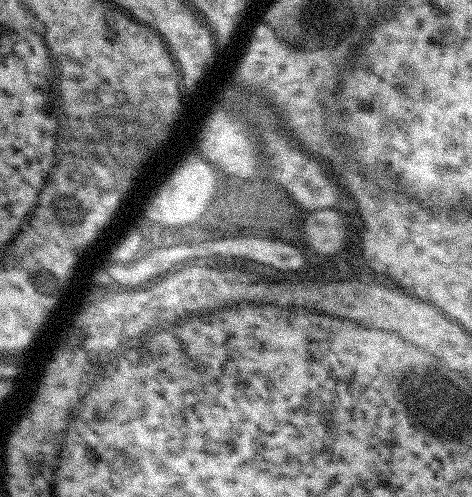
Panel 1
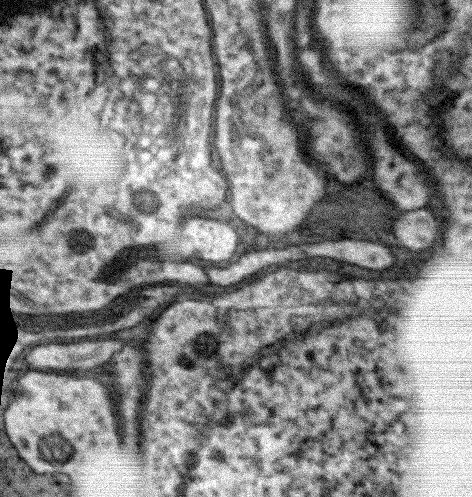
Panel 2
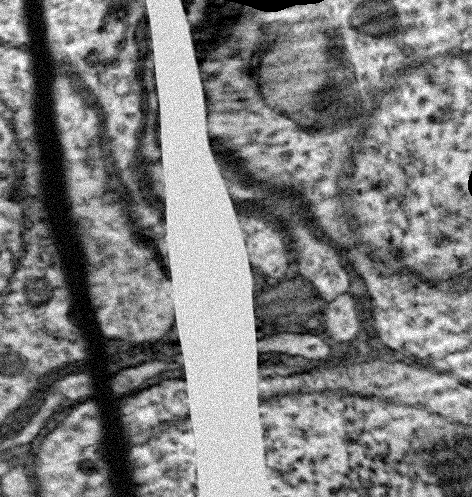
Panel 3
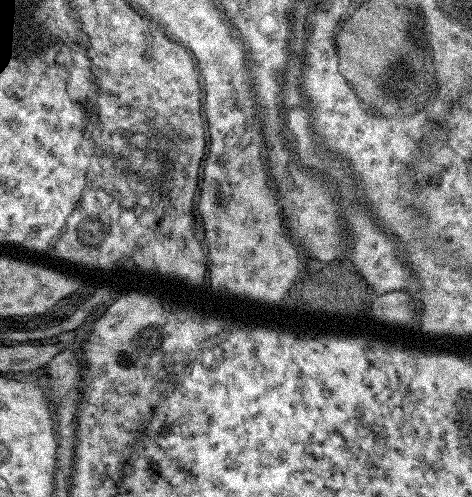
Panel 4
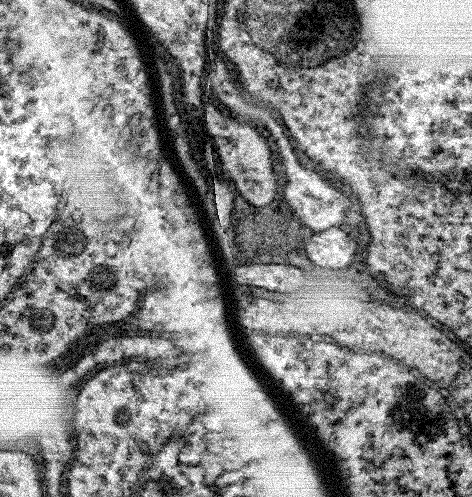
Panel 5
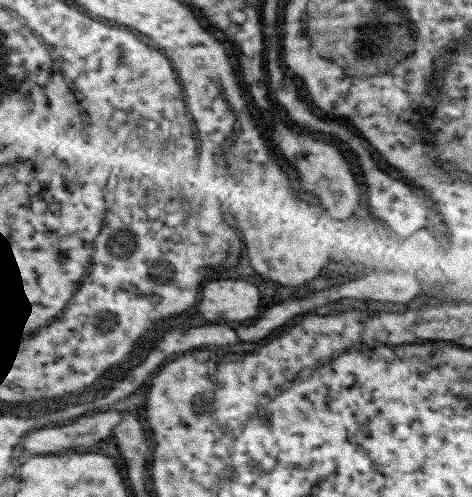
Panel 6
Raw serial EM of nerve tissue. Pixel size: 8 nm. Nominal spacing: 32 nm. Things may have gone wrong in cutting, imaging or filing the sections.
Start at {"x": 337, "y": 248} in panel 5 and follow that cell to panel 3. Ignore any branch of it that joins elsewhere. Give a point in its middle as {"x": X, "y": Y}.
{"x": 341, "y": 319}

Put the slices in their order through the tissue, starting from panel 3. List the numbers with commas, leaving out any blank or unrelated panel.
3, 1, 4, 2, 6, 5

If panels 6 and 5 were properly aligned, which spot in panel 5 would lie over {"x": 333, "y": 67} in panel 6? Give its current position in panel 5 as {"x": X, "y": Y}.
{"x": 265, "y": 55}

